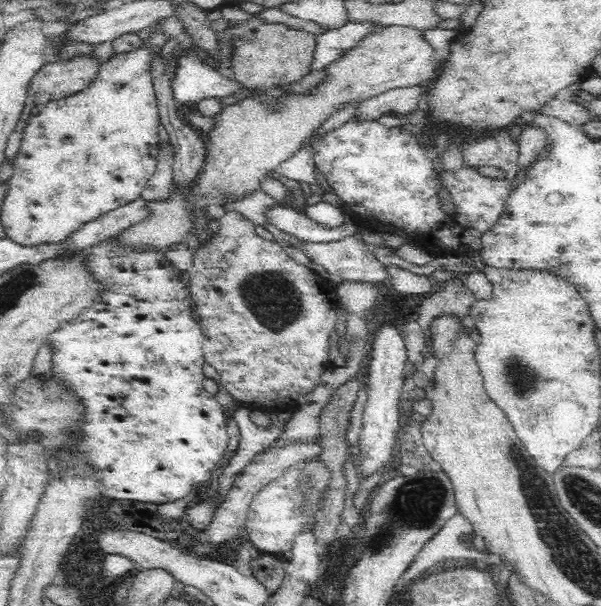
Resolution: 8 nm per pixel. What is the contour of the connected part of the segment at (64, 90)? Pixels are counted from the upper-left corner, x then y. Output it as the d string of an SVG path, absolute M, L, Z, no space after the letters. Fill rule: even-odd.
M93 52L79 53L43 65L30 80L29 97L40 106L51 100L71 96L97 78L101 62Z

